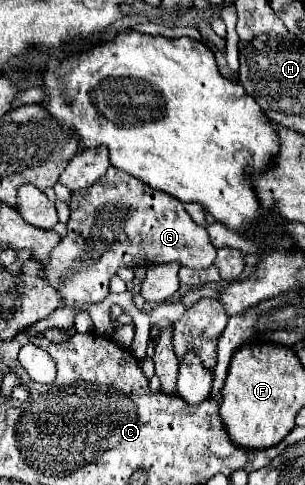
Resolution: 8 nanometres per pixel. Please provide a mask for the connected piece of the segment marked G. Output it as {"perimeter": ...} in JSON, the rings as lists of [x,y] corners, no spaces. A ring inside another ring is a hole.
{"perimeter":[[[111,166],[105,176],[99,178],[91,188],[71,194],[71,216],[67,222],[67,234],[53,248],[49,260],[41,262],[39,276],[57,290],[65,306],[75,308],[85,302],[101,302],[109,294],[109,280],[117,274],[117,268],[121,266],[137,268],[167,264],[171,260],[181,260],[181,264],[189,268],[209,268],[215,260],[215,248],[205,226],[195,224],[177,198],[161,190],[153,190],[141,180]]]}

